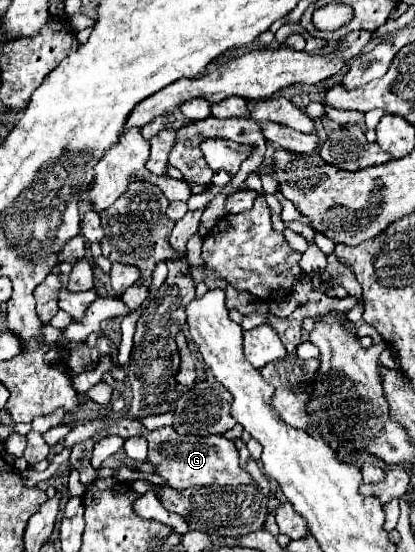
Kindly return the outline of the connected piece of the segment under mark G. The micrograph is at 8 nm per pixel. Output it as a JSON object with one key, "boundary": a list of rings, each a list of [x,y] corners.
{"boundary":[[[164,426],[146,434],[148,440],[148,462],[152,462],[158,470],[156,474],[162,476],[170,488],[186,490],[192,486],[240,486],[240,484],[254,484],[252,476],[238,466],[238,448],[234,442],[222,436],[178,436],[172,426]]]}

